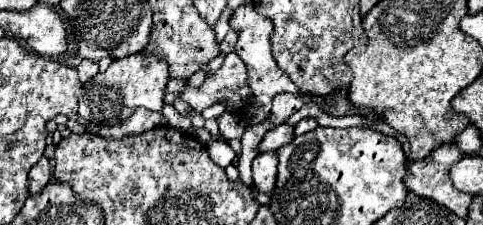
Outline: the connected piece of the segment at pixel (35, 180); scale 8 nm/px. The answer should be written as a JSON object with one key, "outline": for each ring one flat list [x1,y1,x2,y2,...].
{"outline":[[42,156,42,158,30,168,30,174,28,174,28,186,32,188,32,192,38,192,50,178,52,178,52,172,50,172,48,158]]}

